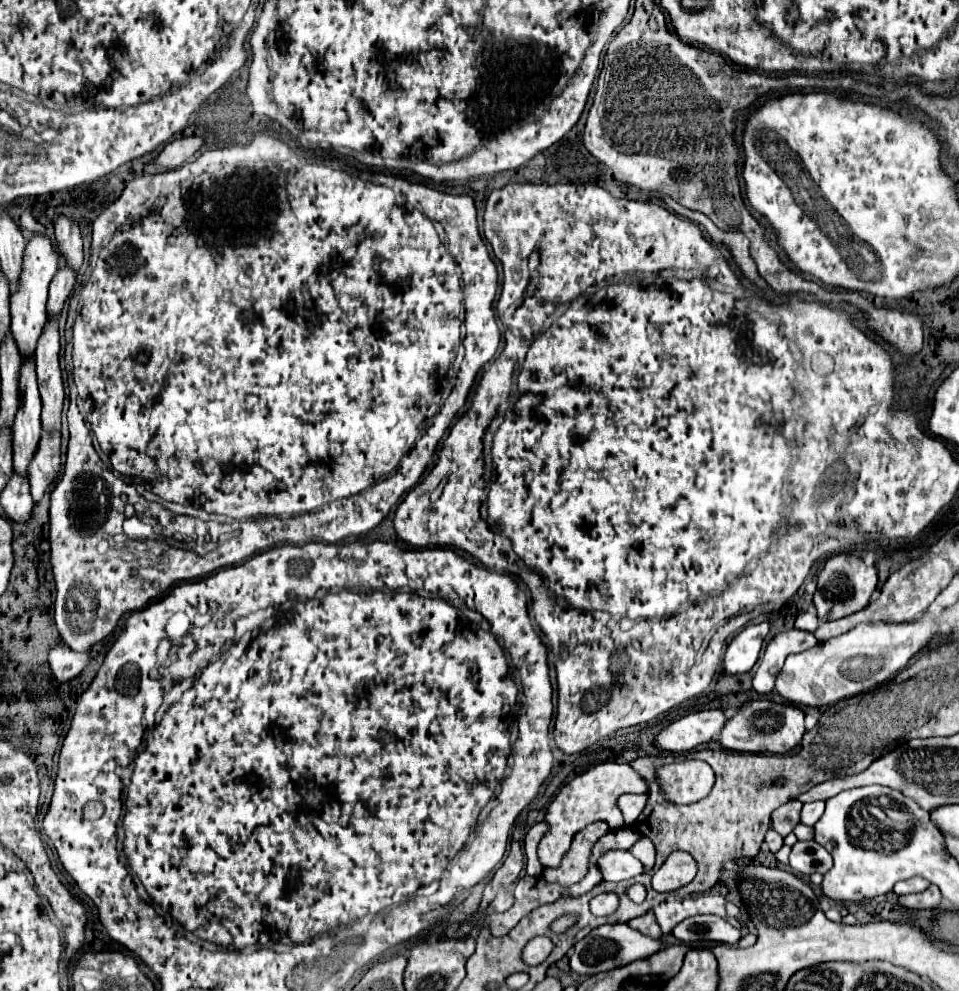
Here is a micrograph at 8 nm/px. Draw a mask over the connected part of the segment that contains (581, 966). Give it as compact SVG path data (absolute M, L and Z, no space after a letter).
M608 924L608 926L594 928L588 936L584 936L574 946L572 958L570 958L570 968L578 974L600 974L600 972L614 970L618 966L626 966L628 962L648 958L650 954L658 952L660 948L662 948L660 940L652 940L652 938L628 928L626 924Z

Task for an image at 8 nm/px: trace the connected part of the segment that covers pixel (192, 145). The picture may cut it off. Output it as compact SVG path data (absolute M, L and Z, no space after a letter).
M202 136L176 138L176 140L172 140L170 144L164 146L162 154L156 158L156 164L164 166L166 170L172 170L172 168L184 164L186 160L190 160L204 144L206 144L206 140Z

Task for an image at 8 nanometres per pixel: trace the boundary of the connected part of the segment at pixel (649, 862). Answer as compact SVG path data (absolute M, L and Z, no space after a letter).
M642 838L638 844L634 844L630 848L630 852L644 864L646 872L654 868L654 848L652 848L652 842L648 838Z

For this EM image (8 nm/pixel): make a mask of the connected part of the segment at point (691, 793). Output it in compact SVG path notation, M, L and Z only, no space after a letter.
M686 760L658 768L664 794L674 804L692 804L702 800L714 784L712 768L700 760Z

